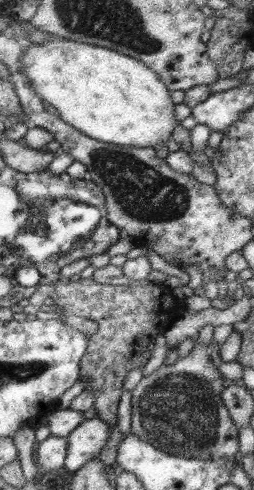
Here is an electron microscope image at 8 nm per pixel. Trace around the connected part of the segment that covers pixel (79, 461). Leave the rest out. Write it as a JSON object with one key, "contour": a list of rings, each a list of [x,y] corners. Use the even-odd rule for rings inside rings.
{"contour":[[[89,415],[87,420],[83,420],[83,423],[79,424],[67,437],[67,455],[64,467],[74,472],[77,469],[87,465],[87,462],[93,458],[99,457],[99,453],[102,453],[103,447],[110,443],[111,437],[111,425],[105,423],[105,421],[92,417]]]}

